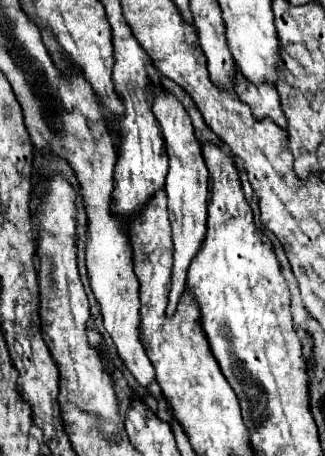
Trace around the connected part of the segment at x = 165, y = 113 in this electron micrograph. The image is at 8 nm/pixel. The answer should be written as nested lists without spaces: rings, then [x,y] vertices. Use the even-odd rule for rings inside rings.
[[[164,89],[154,91],[154,105],[152,111],[156,119],[160,121],[162,135],[166,141],[166,151],[170,157],[170,171],[166,177],[166,195],[168,195],[168,213],[170,213],[170,225],[172,225],[172,241],[174,241],[174,267],[172,267],[172,289],[170,289],[170,303],[166,309],[166,315],[172,317],[176,313],[178,301],[186,289],[186,273],[192,257],[200,251],[200,245],[204,243],[206,233],[206,199],[208,199],[208,169],[204,165],[202,157],[202,145],[198,143],[194,135],[194,127],[190,123],[188,113],[184,107],[166,93]]]

